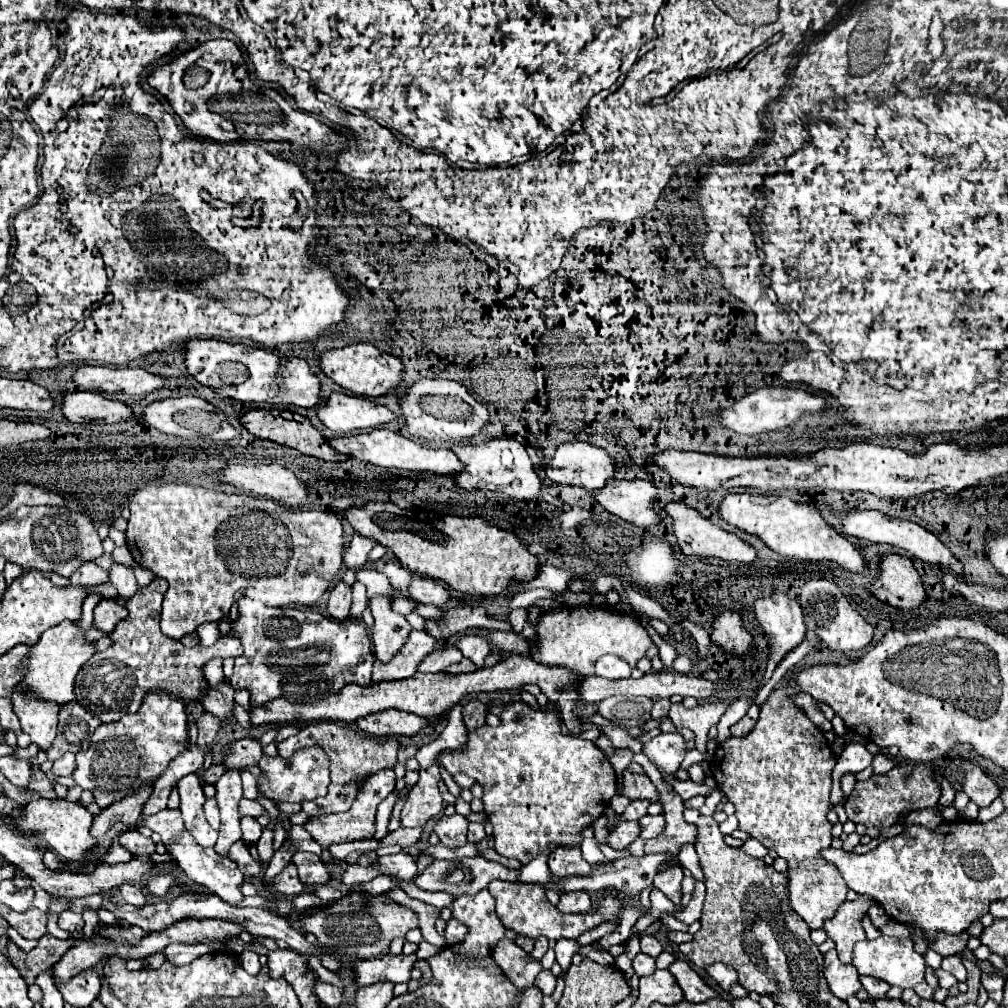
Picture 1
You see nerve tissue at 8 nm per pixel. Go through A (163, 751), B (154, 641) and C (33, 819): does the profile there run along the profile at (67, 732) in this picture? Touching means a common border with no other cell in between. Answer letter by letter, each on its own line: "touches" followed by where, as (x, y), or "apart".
A: touches (90, 740)
B: touches (88, 711)
C: apart

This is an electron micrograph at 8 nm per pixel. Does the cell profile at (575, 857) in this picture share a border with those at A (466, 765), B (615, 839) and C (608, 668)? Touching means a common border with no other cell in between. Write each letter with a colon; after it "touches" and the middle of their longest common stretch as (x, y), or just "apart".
A: touches (568, 846)
B: apart
C: apart

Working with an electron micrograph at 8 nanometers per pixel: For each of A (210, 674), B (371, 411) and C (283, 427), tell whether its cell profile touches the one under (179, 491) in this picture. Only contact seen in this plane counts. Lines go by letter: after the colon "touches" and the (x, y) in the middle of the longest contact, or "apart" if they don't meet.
A: apart
B: apart
C: apart

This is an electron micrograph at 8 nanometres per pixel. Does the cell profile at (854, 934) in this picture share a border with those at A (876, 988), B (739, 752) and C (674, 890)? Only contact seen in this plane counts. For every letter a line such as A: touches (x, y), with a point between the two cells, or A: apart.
A: apart
B: touches (833, 914)
C: apart

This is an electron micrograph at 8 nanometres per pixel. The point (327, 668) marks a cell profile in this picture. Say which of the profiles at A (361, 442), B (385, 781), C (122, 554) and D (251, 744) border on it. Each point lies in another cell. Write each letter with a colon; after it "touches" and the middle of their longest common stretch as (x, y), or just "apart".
A: apart
B: apart
C: apart
D: apart

